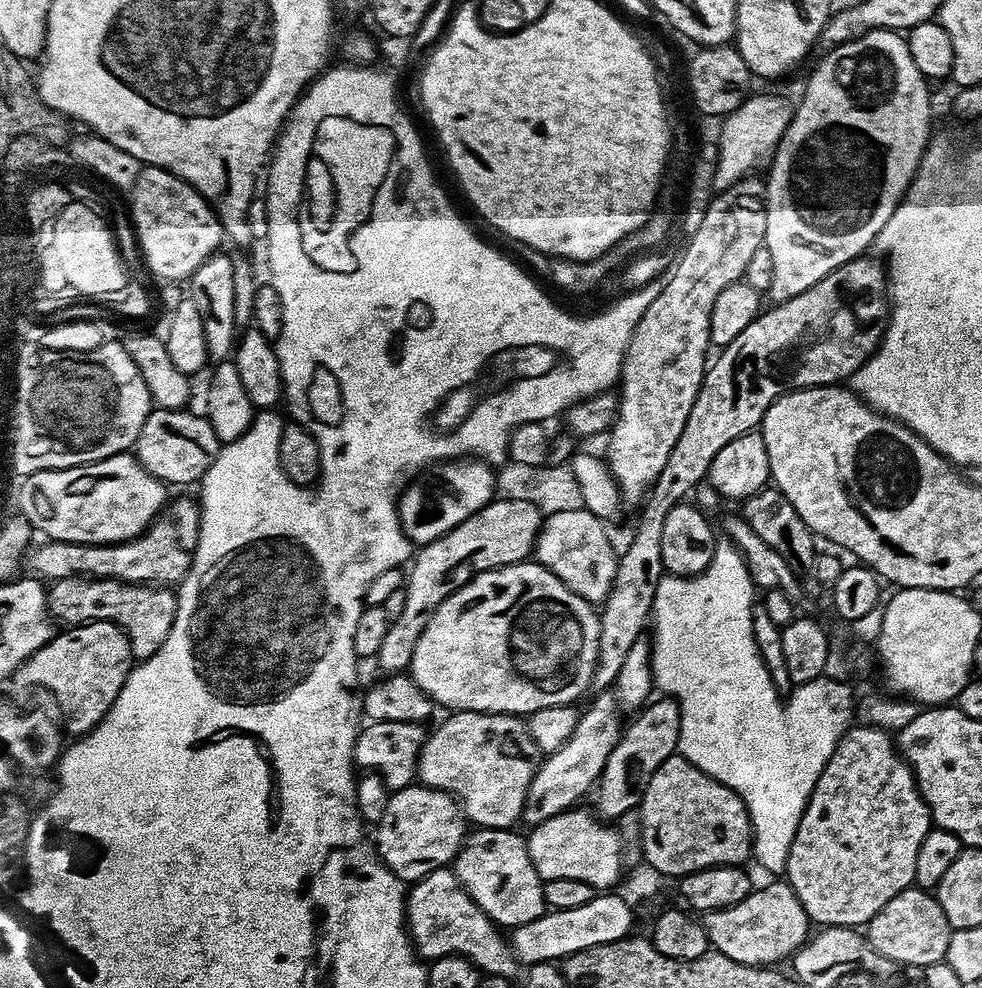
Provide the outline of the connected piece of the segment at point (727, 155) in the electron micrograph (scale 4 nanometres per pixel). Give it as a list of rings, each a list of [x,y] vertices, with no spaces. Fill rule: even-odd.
[[[764,92],[761,96],[749,95],[747,100],[738,106],[729,116],[723,117],[718,135],[720,156],[716,159],[715,187],[720,190],[727,190],[737,182],[749,175],[755,164],[760,164],[769,159],[776,151],[776,143],[782,138],[786,126],[792,120],[794,111],[793,101],[788,101],[784,96],[771,96]]]

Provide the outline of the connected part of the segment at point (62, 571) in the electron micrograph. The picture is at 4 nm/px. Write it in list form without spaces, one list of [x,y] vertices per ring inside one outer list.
[[[180,496],[177,500],[169,499],[152,525],[132,540],[121,544],[44,542],[41,548],[31,549],[26,564],[37,572],[33,572],[37,577],[48,582],[67,576],[108,576],[111,580],[124,580],[127,584],[176,586],[190,570],[192,555],[198,546],[199,529],[199,503],[193,497],[191,500],[188,496]]]

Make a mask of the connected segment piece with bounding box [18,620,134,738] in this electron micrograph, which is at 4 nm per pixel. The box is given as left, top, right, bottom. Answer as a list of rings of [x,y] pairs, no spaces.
[[[92,620],[60,631],[20,665],[18,677],[24,684],[45,688],[68,719],[62,724],[63,731],[79,738],[102,722],[134,667],[134,657],[126,634],[116,624]]]

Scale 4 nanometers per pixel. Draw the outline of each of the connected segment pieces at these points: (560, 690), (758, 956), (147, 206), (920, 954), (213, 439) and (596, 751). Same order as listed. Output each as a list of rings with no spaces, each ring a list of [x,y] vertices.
[[[525,562],[511,564],[505,568],[495,568],[489,572],[478,574],[468,584],[463,584],[458,591],[450,594],[433,610],[432,617],[428,620],[426,630],[418,638],[414,646],[414,658],[410,665],[412,681],[427,694],[437,705],[444,710],[458,712],[506,712],[509,716],[527,717],[530,712],[537,712],[546,706],[558,706],[559,704],[576,704],[579,696],[584,691],[592,688],[592,675],[596,669],[598,658],[598,630],[600,629],[600,617],[597,609],[591,603],[583,600],[578,594],[572,593],[551,572],[537,562]]]
[[[787,882],[757,887],[742,902],[717,912],[703,913],[702,923],[713,949],[734,962],[776,966],[795,956],[796,951],[809,939],[810,921],[802,902],[792,893]]]
[[[141,167],[136,184],[130,190],[132,212],[136,224],[136,238],[142,260],[164,282],[184,282],[206,262],[217,255],[216,248],[225,239],[220,220],[207,200],[195,192],[185,180],[164,168]]]
[[[919,886],[902,890],[866,925],[866,939],[878,954],[903,964],[919,964],[927,966],[939,964],[947,957],[948,943],[952,937],[953,928],[948,925],[946,914],[942,914],[942,906],[936,901],[931,891]]]
[[[153,407],[136,439],[136,459],[150,474],[164,481],[165,485],[195,485],[222,447],[222,441],[214,434],[214,426],[210,426],[207,415],[200,413],[199,416],[192,411]]]
[[[608,690],[595,693],[592,705],[581,711],[578,726],[574,726],[574,734],[558,750],[547,753],[540,761],[540,768],[530,782],[530,790],[526,790],[523,823],[535,826],[567,812],[569,808],[579,805],[580,799],[591,793],[597,787],[597,780],[602,774],[610,752],[620,740],[622,723],[621,709],[618,707],[615,695]]]

